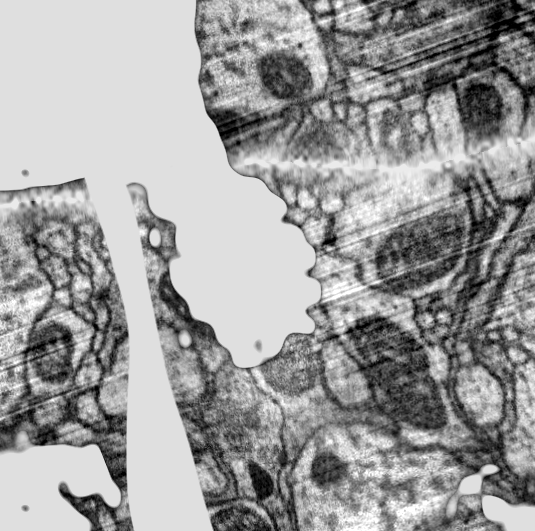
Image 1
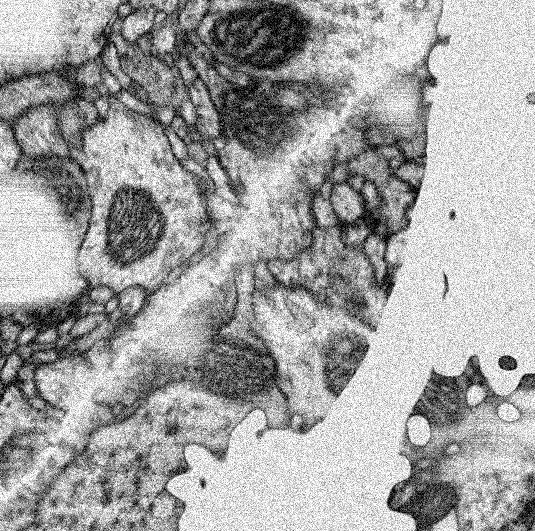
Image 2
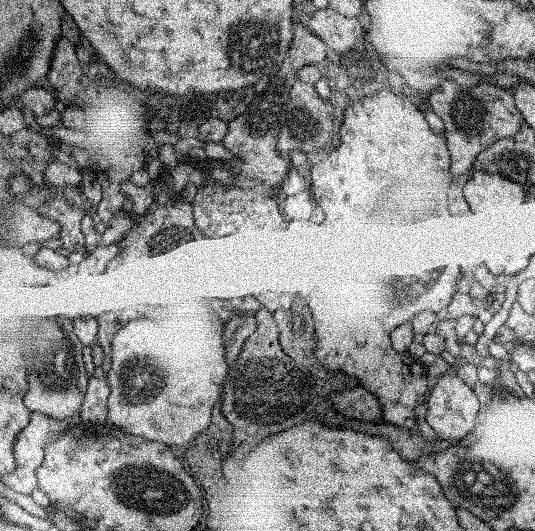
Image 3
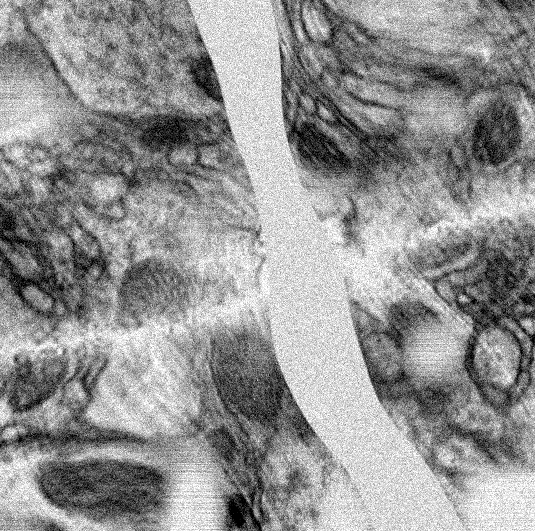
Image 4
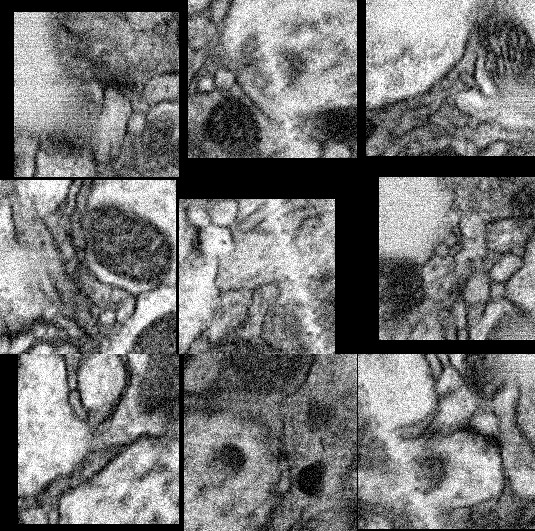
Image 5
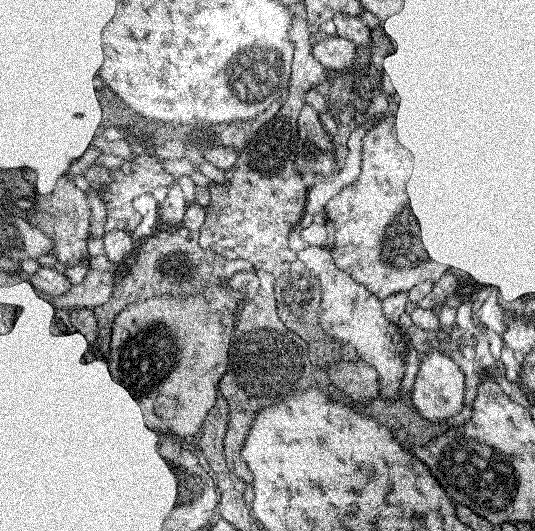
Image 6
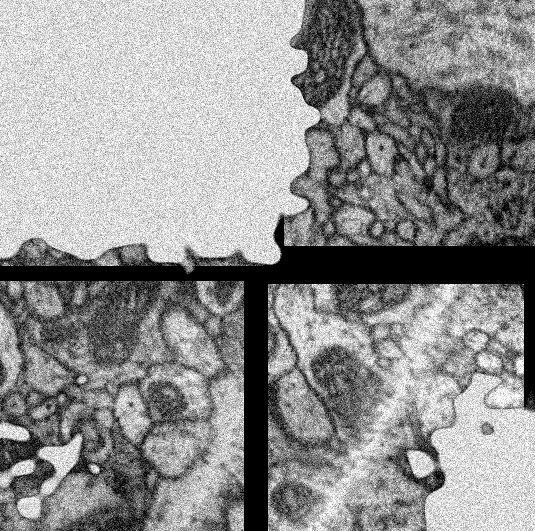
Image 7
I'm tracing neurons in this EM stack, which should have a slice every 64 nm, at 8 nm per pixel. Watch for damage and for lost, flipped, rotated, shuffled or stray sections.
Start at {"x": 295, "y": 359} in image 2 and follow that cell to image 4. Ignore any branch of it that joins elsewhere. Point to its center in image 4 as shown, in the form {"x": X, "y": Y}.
{"x": 148, "y": 389}

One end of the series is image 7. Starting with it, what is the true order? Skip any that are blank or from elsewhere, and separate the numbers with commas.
7, 1, 5, 4, 3, 6, 2

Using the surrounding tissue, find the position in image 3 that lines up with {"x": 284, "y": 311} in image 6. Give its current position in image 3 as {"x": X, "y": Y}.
{"x": 287, "y": 345}

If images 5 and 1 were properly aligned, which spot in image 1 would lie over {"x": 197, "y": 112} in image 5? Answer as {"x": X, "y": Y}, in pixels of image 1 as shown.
{"x": 348, "y": 144}

